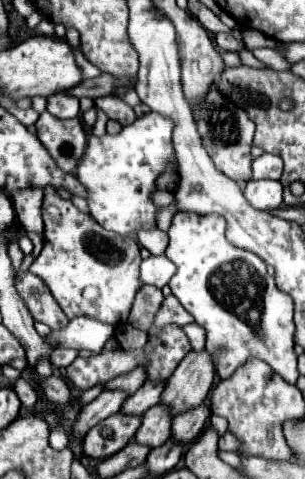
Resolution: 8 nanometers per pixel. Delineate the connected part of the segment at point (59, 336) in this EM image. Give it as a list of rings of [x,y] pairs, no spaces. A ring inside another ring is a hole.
[[[91,317],[73,319],[63,331],[51,333],[51,337],[59,343],[59,347],[71,349],[87,349],[91,353],[101,353],[105,343],[115,335],[115,327],[101,323]]]

